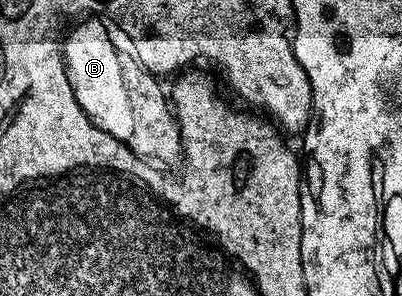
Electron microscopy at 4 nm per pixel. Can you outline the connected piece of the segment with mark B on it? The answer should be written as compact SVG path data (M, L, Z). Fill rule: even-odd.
M88 17L75 25L78 26L62 43L73 95L97 128L103 129L117 140L129 142L133 130L133 114L124 88L121 54L118 55L106 29L107 24L101 18Z

